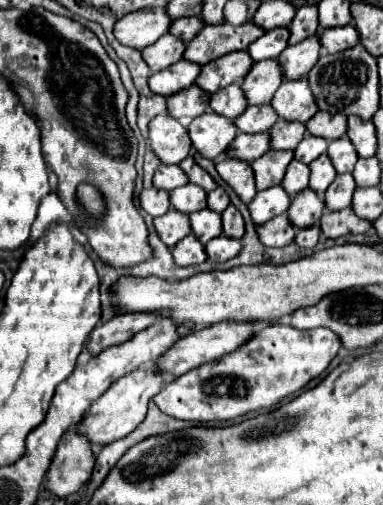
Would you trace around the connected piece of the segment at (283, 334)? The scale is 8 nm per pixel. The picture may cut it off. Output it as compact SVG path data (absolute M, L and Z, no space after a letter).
M268 325L232 355L196 367L168 383L154 397L154 403L166 415L182 421L228 421L276 405L282 397L296 393L330 365L340 347L340 339L326 327L298 331L290 325Z

